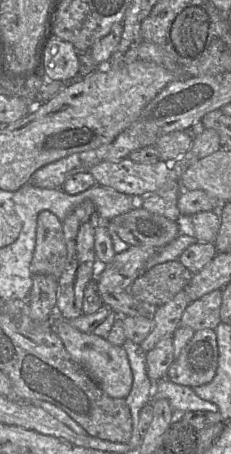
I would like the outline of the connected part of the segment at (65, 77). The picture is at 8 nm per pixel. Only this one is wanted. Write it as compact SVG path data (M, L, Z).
M52 38L44 53L43 74L47 80L68 82L79 73L79 52L70 42Z

